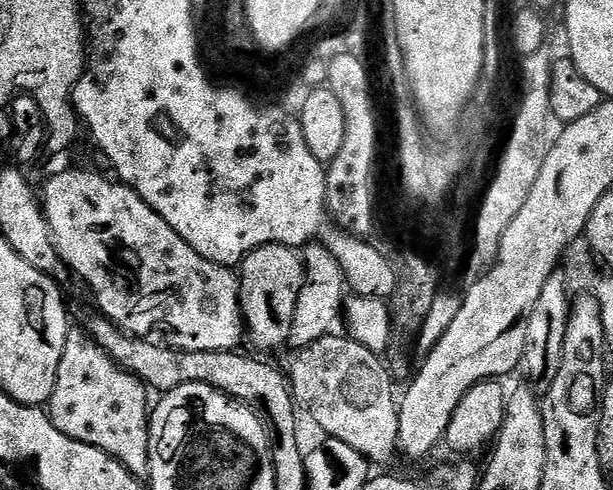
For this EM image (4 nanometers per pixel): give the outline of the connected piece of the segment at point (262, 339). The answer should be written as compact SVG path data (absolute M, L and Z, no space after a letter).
M263 245L255 249L239 267L241 284L241 317L245 320L248 338L261 353L285 347L289 342L291 321L295 321L295 301L299 301L299 289L303 289L305 265L302 256L294 248L283 245Z

